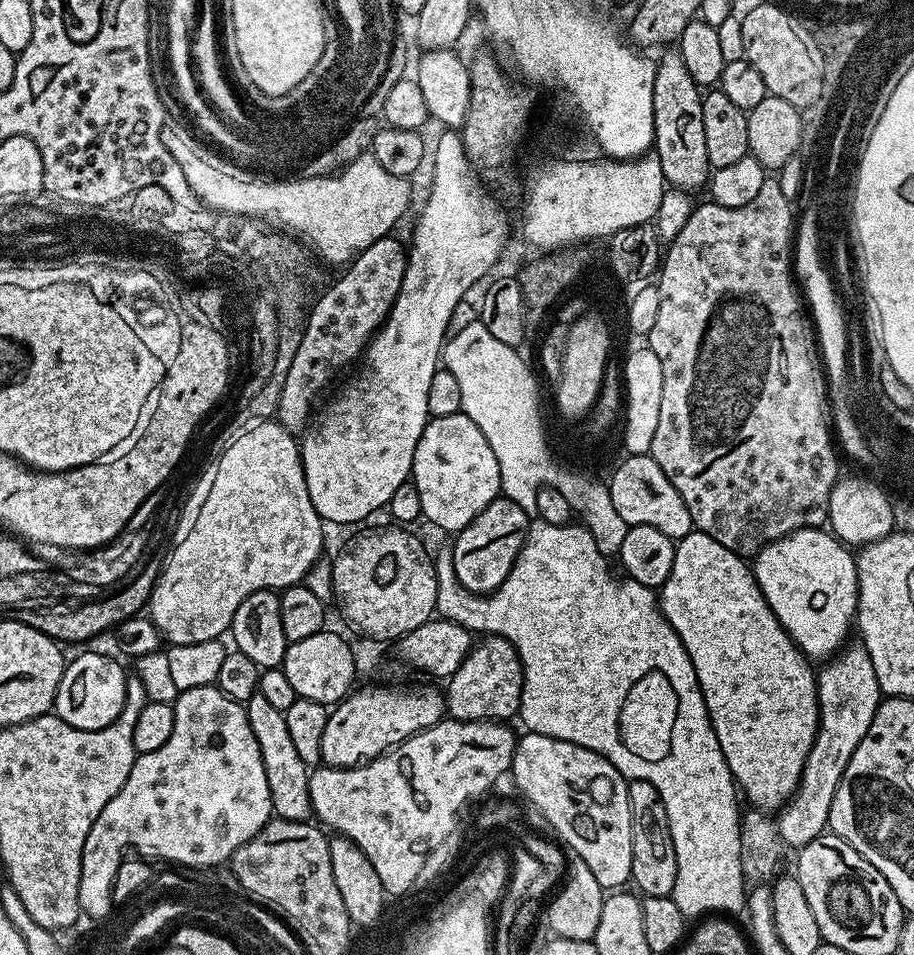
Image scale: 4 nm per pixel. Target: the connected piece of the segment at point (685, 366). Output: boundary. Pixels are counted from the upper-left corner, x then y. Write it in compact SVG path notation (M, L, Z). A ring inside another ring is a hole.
M768 178L762 182L762 188L758 191L758 194L744 206L722 206L713 202L697 203L689 215L689 220L682 226L681 232L670 241L663 253L662 263L658 269L658 287L660 290L658 319L654 322L654 330L650 330L650 334L646 337L647 347L652 348L654 354L658 354L658 362L662 362L662 374L664 375L662 406L658 410L658 430L654 430L654 442L652 443L650 455L654 458L654 462L658 462L658 466L662 466L662 474L666 474L666 478L670 478L670 482L674 482L674 490L678 490L678 494L682 494L682 502L686 502L686 510L690 510L693 529L697 532L710 534L710 538L714 538L714 542L722 542L722 546L726 546L726 550L745 558L755 557L756 553L765 548L767 544L783 536L789 536L792 532L797 532L803 528L824 528L827 525L828 511L830 510L830 490L834 490L836 481L841 475L840 468L836 465L836 452L832 449L832 442L834 446L833 437L828 437L830 424L827 419L824 421L826 375L825 369L822 367L821 353L818 351L817 333L814 331L813 321L810 319L809 309L806 307L806 300L802 295L801 285L799 283L796 285L796 280L792 277L792 272L794 274L794 218L792 222L792 207L794 207L793 201L788 200L786 194L782 194L782 186L779 179L776 178Z

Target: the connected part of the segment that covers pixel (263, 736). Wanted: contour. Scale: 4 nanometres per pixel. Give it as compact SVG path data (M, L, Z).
M258 694L247 702L248 721L254 730L254 738L258 742L258 750L262 754L262 766L266 770L266 786L270 786L270 802L273 813L281 820L307 821L313 815L308 778L310 765L302 762L294 741L290 739L290 730L286 730L286 718L282 712L274 710L266 698Z

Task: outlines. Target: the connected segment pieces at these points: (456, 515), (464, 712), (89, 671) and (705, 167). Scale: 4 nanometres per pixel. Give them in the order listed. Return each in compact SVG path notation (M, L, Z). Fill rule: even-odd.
M461 411L429 419L414 450L410 480L416 485L418 498L422 498L423 519L434 522L434 526L442 526L446 534L461 532L482 510L486 510L486 506L490 506L492 500L501 495L498 458L494 458L494 450L490 450L490 442L486 442L482 430L478 430L471 418Z
M491 634L485 635L483 638L477 639L475 643L473 643L472 648L469 650L468 655L465 657L465 660L462 662L460 666L458 666L458 670L454 671L452 676L448 677L446 680L446 691L444 692L444 703L446 705L446 712L449 717L453 720L499 720L501 722L511 721L511 716L515 717L520 710L520 699L522 698L522 690L524 689L524 667L522 666L522 662L518 658L518 654L516 653L516 648L510 641L506 638L502 638L501 636L494 636Z
M81 651L77 660L67 661L62 682L56 691L55 715L61 716L78 730L102 730L122 714L124 700L128 697L129 677L124 668L111 655L102 652Z
M664 50L659 53L660 61L654 67L654 154L662 166L664 181L673 189L693 192L700 186L705 187L710 178L710 165L706 154L706 130L702 127L702 88L690 78L686 62L682 62L679 51Z

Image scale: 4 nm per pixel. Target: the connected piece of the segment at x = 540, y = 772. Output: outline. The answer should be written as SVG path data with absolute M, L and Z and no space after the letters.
M537 732L523 735L517 739L510 769L521 794L548 819L555 835L590 866L605 890L623 889L632 879L629 781L606 758L574 742Z

